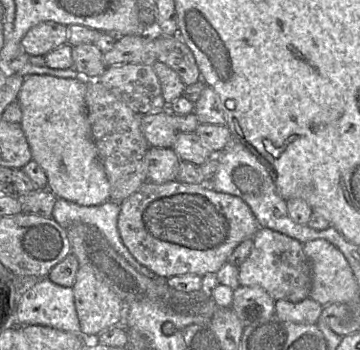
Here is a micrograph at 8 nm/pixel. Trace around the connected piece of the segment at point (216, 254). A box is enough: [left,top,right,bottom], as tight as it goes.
[118,180,259,278]

